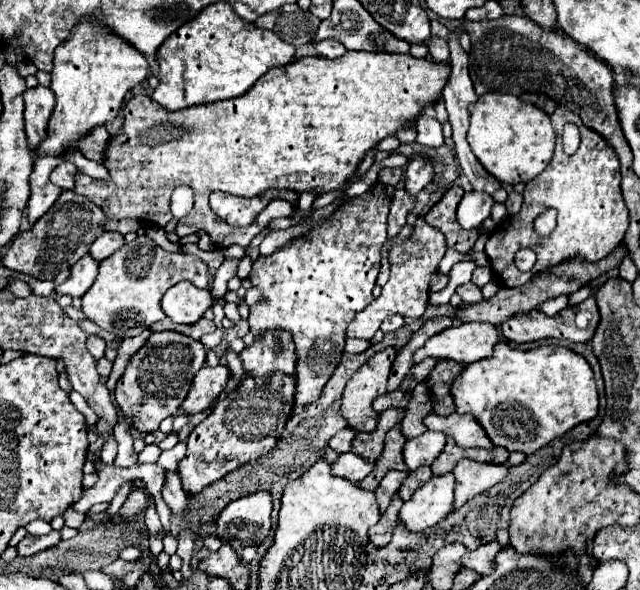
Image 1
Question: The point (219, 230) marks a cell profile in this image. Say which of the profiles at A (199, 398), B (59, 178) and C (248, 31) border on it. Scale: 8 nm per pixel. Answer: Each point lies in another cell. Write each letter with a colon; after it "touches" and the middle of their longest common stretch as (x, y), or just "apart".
A: apart
B: touches (74, 180)
C: touches (217, 100)

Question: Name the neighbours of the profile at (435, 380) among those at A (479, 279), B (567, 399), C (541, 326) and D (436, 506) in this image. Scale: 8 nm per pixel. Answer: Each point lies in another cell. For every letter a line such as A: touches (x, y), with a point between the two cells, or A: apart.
A: apart
B: touches (449, 389)
C: apart
D: apart

